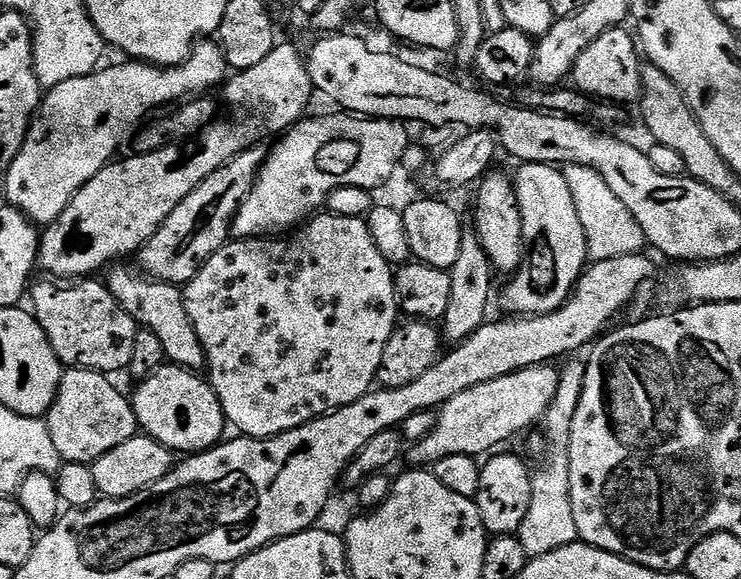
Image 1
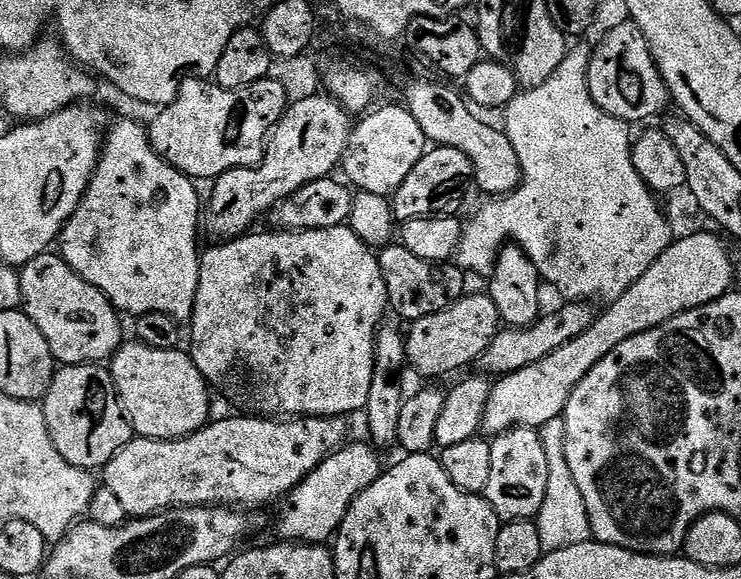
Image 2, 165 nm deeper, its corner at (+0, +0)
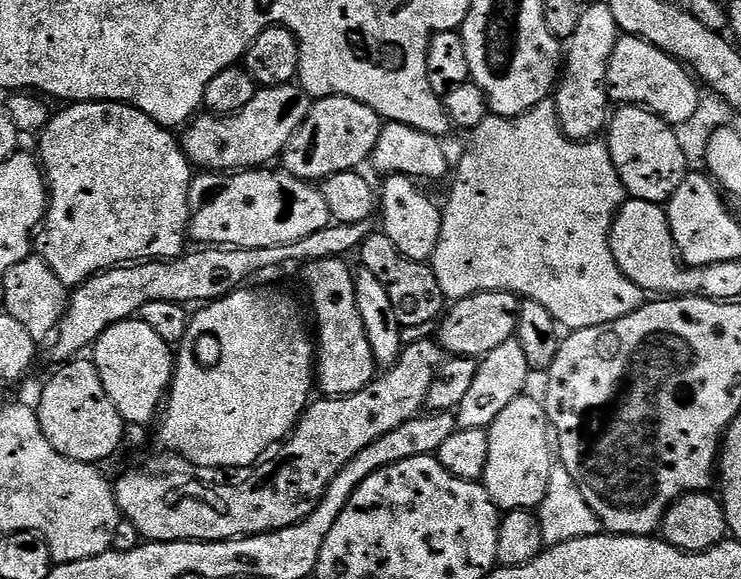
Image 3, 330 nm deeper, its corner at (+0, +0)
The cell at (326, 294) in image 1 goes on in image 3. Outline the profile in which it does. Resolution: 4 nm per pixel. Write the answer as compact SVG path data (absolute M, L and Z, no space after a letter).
M326 258L315 260L303 265L304 284L308 287L308 296L312 299L314 320L314 343L316 345L316 380L325 397L349 396L362 390L372 383L378 369L374 362L374 354L370 350L370 338L366 338L366 326L362 326L362 318L358 312L358 298L356 297L356 277L354 268L348 265L344 258Z

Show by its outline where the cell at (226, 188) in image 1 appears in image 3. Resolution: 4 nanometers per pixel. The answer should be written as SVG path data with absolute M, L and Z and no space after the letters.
M321 96L313 103L304 125L298 129L294 138L290 138L290 142L284 147L282 153L283 171L297 176L300 180L323 182L334 174L359 169L361 167L359 164L369 163L372 152L378 146L381 127L380 115L374 110L370 110L370 106L345 96Z

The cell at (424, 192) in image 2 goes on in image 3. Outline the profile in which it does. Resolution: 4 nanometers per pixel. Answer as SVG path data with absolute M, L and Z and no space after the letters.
M376 218L353 224L333 222L317 233L310 234L310 238L302 238L286 246L204 246L196 250L200 252L189 251L175 260L152 258L147 262L129 262L118 268L107 268L106 271L91 276L85 284L81 284L71 293L68 309L64 311L64 317L55 329L54 339L51 341L52 356L56 362L67 362L87 353L106 329L123 320L133 319L142 310L142 306L146 306L146 302L200 306L205 302L221 300L223 296L243 289L251 281L248 280L251 276L256 276L267 268L280 268L283 264L303 266L315 260L347 257L347 252L355 253L360 244L366 242L366 238L381 231L381 228L381 221Z

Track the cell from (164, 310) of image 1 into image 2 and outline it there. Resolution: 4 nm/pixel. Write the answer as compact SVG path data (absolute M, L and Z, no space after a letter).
M120 120L116 125L107 129L104 143L100 150L100 161L92 171L92 181L88 183L88 190L84 197L80 199L80 206L76 212L64 224L64 229L58 237L58 254L70 267L73 268L86 282L93 284L102 294L106 294L108 301L114 305L121 313L129 312L132 318L142 314L170 314L170 318L181 322L191 321L194 302L198 294L198 278L200 277L201 253L196 252L196 227L199 229L202 224L202 196L196 188L191 176L178 171L170 162L166 162L154 150L154 146L148 137L148 129L136 120Z

